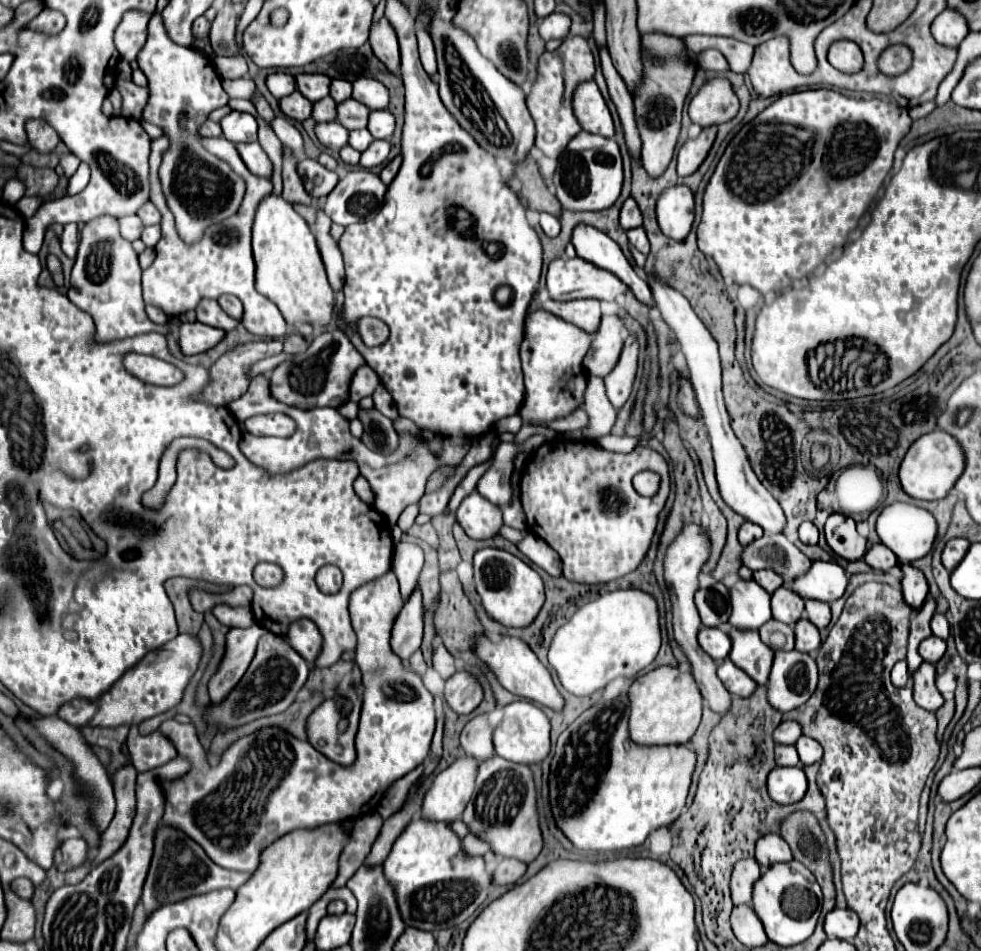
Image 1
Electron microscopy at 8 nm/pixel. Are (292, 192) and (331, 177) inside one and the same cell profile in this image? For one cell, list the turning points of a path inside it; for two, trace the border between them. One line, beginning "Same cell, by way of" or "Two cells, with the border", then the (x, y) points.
Two cells, with the border (299, 158), (296, 168), (297, 173), (299, 174), (299, 177), (301, 177), (301, 181), (303, 182), (305, 191), (309, 193), (309, 195), (316, 202)

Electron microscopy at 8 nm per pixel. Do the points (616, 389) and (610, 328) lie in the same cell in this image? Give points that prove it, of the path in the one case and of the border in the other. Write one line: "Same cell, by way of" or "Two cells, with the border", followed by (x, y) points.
Two cells, with the border (604, 378), (613, 371), (614, 366), (617, 366), (618, 358), (621, 356), (628, 333)

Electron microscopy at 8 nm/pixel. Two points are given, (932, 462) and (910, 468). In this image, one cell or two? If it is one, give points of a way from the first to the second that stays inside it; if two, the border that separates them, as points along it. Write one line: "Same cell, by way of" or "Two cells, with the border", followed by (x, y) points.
Same cell, by way of (921, 462)

